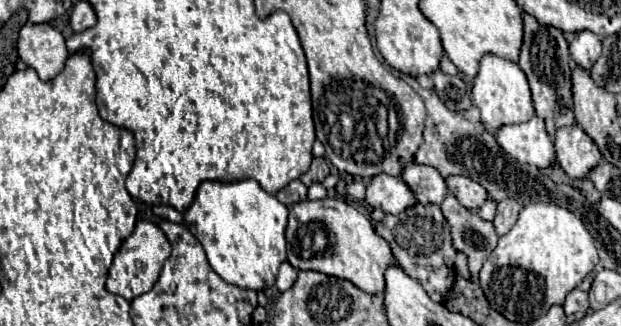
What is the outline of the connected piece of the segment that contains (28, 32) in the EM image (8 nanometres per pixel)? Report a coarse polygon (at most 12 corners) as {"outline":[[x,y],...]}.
{"outline":[[48,23],[18,31],[20,59],[42,81],[64,67],[64,35]]}

